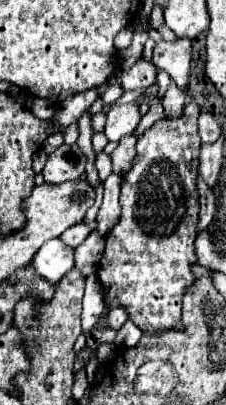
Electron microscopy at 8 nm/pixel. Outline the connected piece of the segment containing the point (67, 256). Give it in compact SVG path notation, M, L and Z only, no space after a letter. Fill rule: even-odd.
M52 239L40 247L40 251L32 257L30 267L36 275L50 283L58 283L66 271L74 267L74 251L66 247L60 239Z

